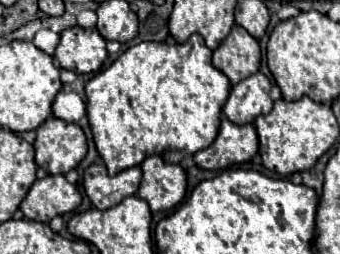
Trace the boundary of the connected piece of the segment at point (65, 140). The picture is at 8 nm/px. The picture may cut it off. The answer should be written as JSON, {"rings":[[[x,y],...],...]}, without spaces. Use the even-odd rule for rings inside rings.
{"rings":[[[49,117],[37,127],[35,163],[51,175],[65,175],[75,169],[87,153],[87,137],[77,123]]]}

